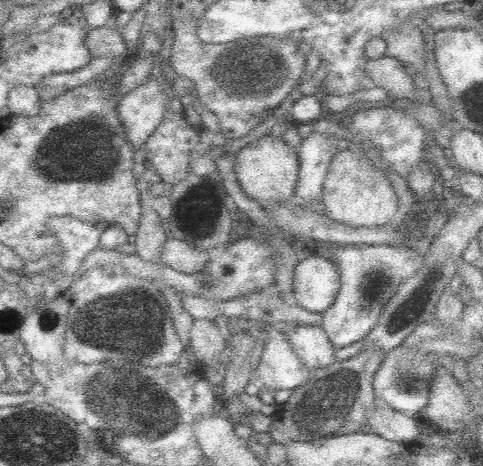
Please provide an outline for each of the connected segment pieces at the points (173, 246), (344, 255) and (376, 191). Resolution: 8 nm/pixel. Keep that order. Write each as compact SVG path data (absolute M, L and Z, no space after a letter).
M168 238L162 252L162 264L182 274L202 274L210 258L212 258L210 252L202 252L190 246L188 242L182 242L176 238Z
M336 246L324 254L336 264L342 282L334 304L324 312L320 324L336 350L364 340L378 324L382 310L402 282L424 268L424 256L402 246Z
M352 144L348 150L338 152L330 162L330 172L324 182L322 190L322 206L324 214L338 222L346 224L350 228L380 228L392 222L392 218L398 214L398 190L394 190L394 184L388 182L386 172L376 164L374 158L368 158L364 150L356 148Z

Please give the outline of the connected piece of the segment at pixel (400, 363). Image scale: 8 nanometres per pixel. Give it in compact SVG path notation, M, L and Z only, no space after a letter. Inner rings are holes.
M400 344L396 350L388 352L388 358L380 364L380 370L376 370L376 374L374 374L376 398L380 400L382 406L388 406L388 408L398 410L408 416L422 418L424 408L428 406L428 394L430 394L430 386L434 382L434 376L438 372L444 372L446 364L448 362L444 362L436 356L430 356L422 350L408 348L406 344Z

